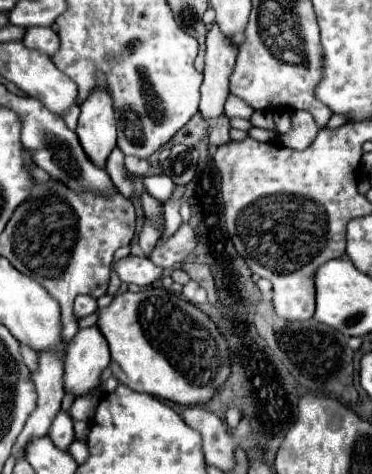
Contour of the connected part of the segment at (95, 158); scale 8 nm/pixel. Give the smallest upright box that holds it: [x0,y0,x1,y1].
[75,76,117,168]

